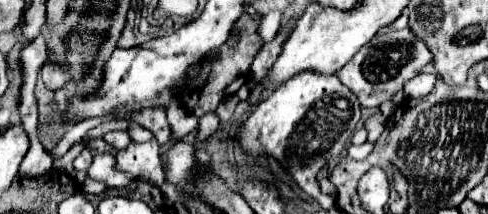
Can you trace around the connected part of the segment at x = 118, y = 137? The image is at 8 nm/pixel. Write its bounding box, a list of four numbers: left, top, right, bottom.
[103,132,127,150]

